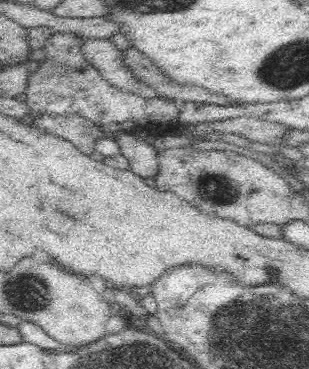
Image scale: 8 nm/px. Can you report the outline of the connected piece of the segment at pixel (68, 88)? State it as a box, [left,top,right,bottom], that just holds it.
[23,34,181,134]

